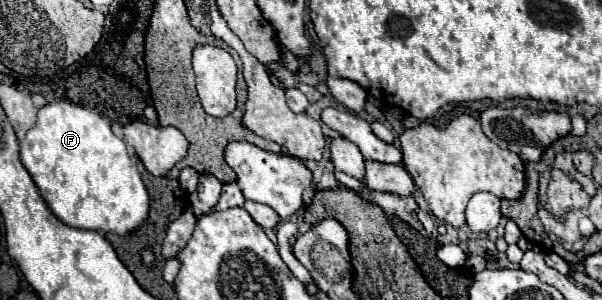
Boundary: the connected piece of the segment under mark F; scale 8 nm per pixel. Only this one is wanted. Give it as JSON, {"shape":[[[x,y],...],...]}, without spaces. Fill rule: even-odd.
{"shape":[[[66,98],[41,107],[37,123],[21,141],[21,163],[33,177],[55,217],[71,227],[127,235],[147,219],[149,195],[141,175],[133,165],[125,143],[111,131],[107,118],[94,109],[81,107]]]}

